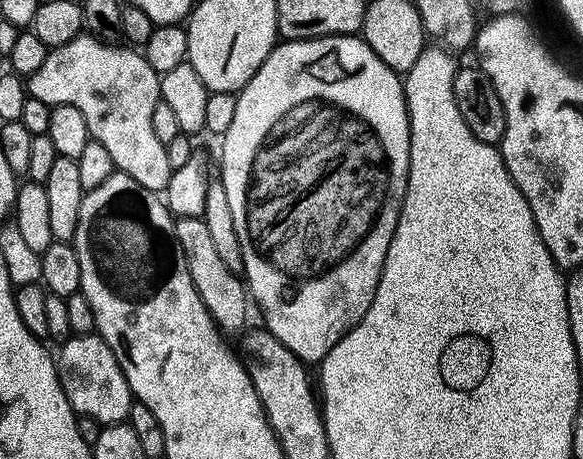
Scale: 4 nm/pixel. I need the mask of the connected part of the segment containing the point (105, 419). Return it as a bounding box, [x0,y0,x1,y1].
[56,334,134,424]

